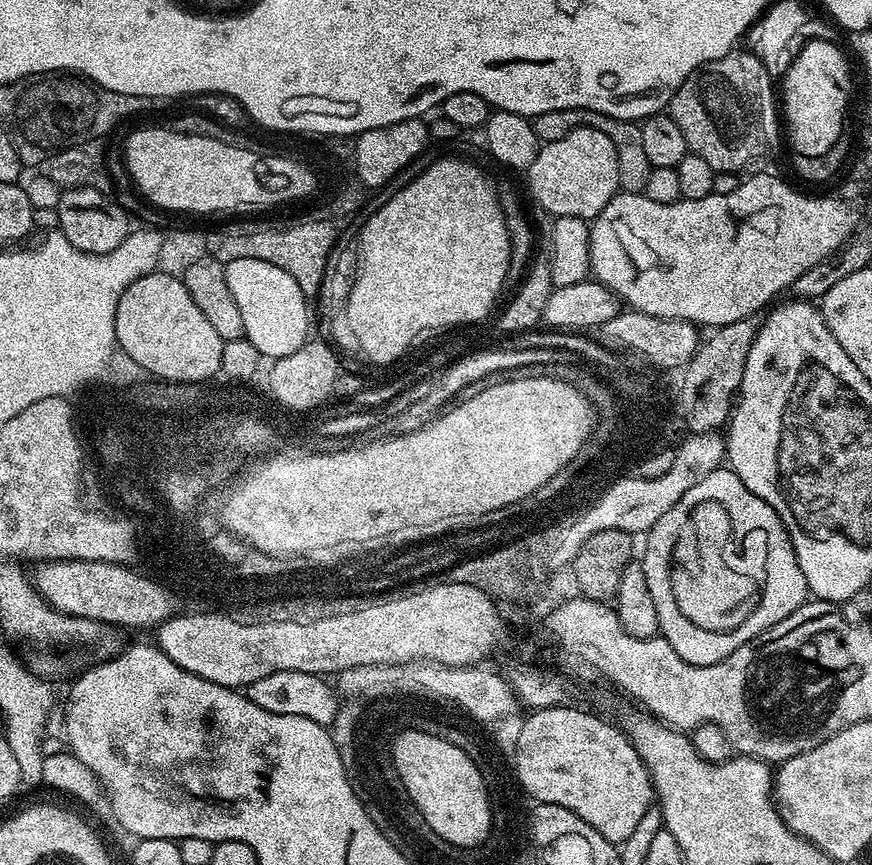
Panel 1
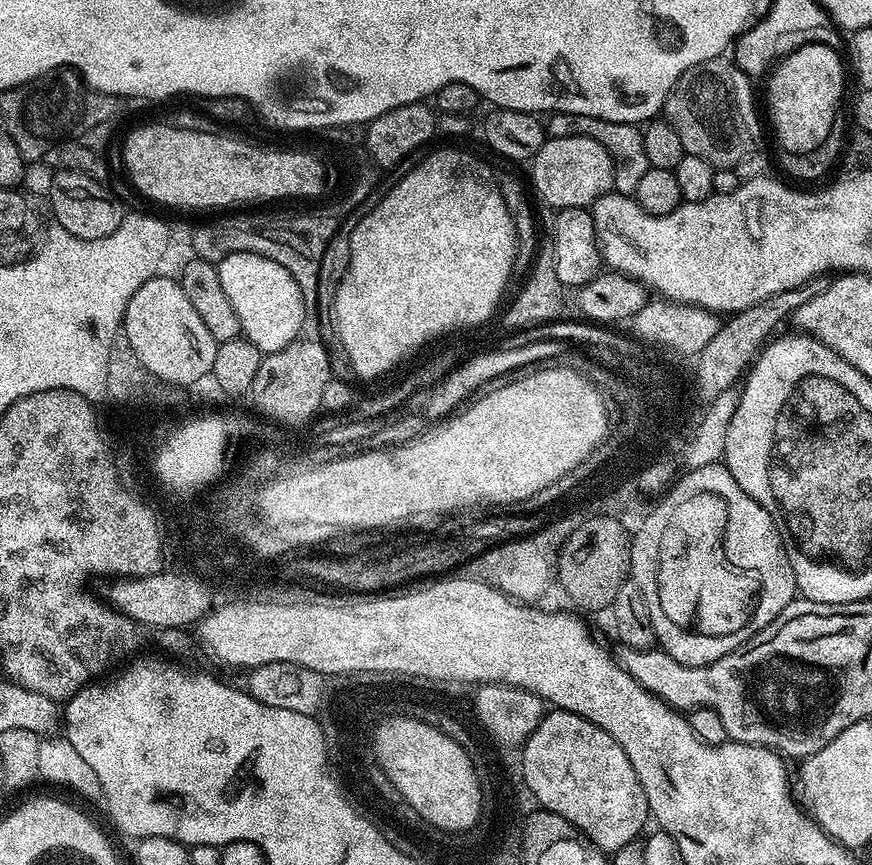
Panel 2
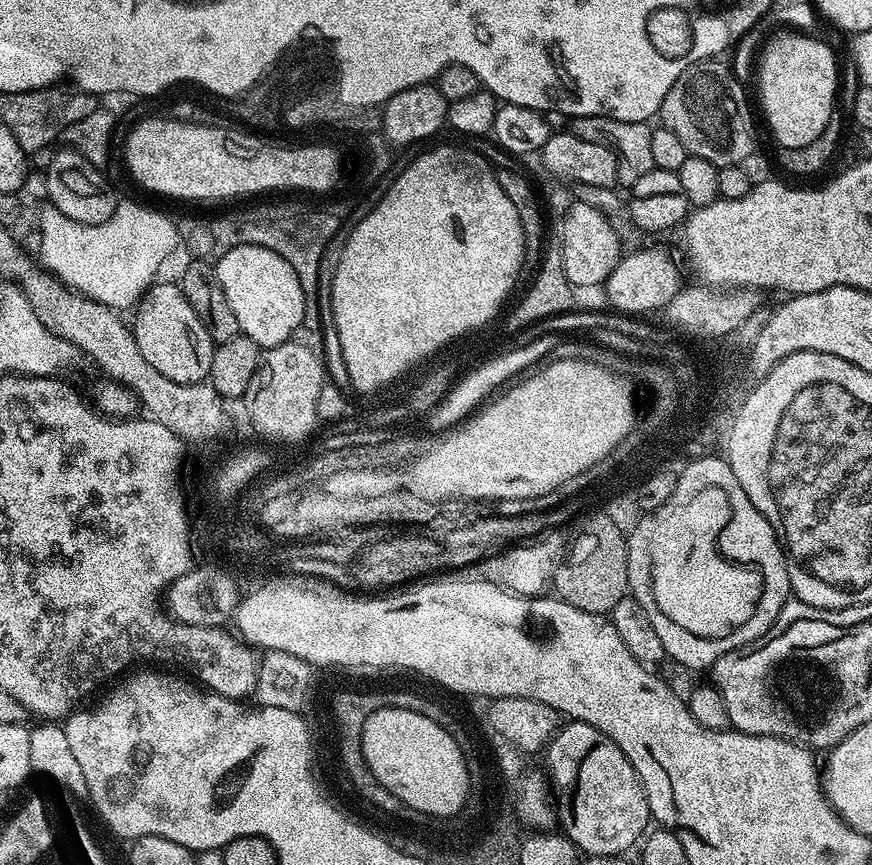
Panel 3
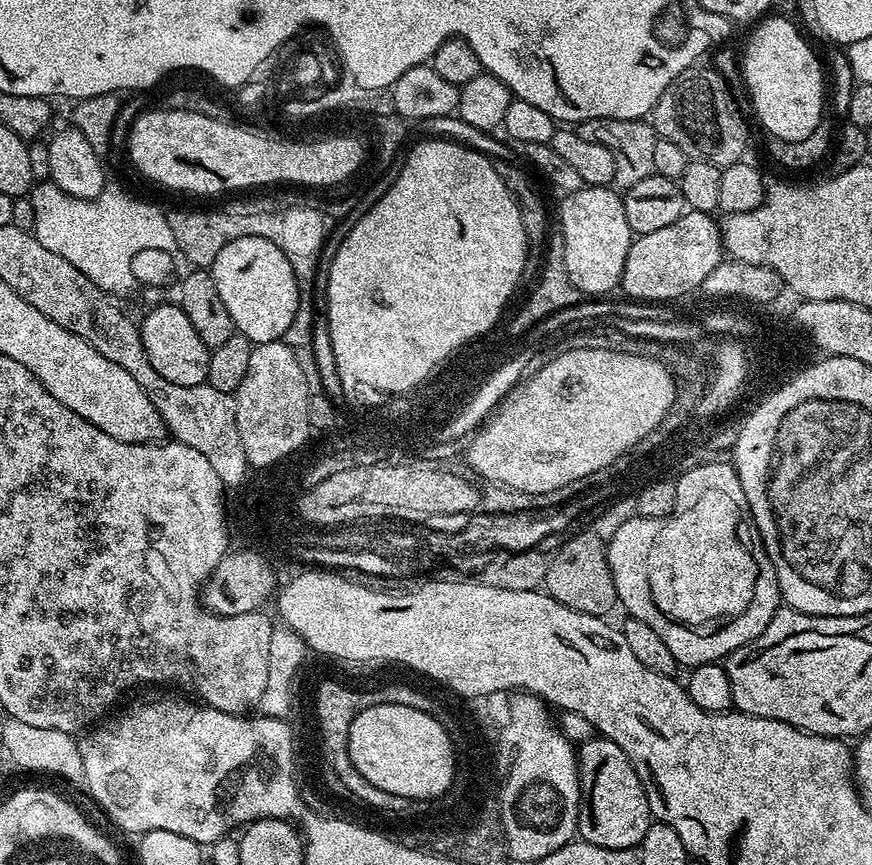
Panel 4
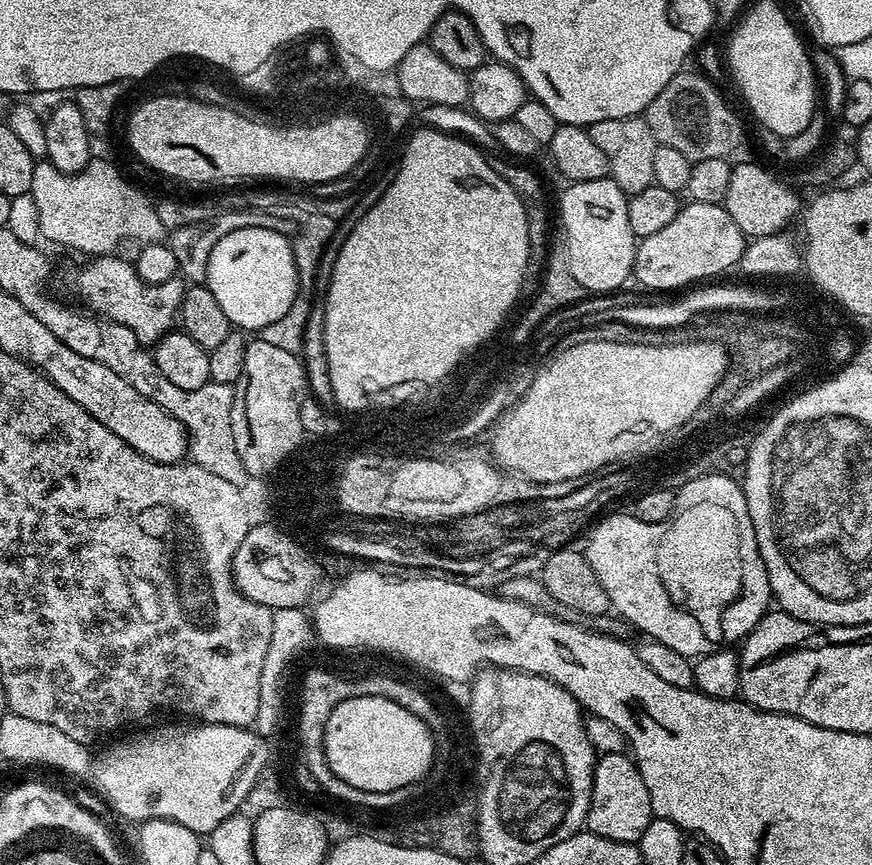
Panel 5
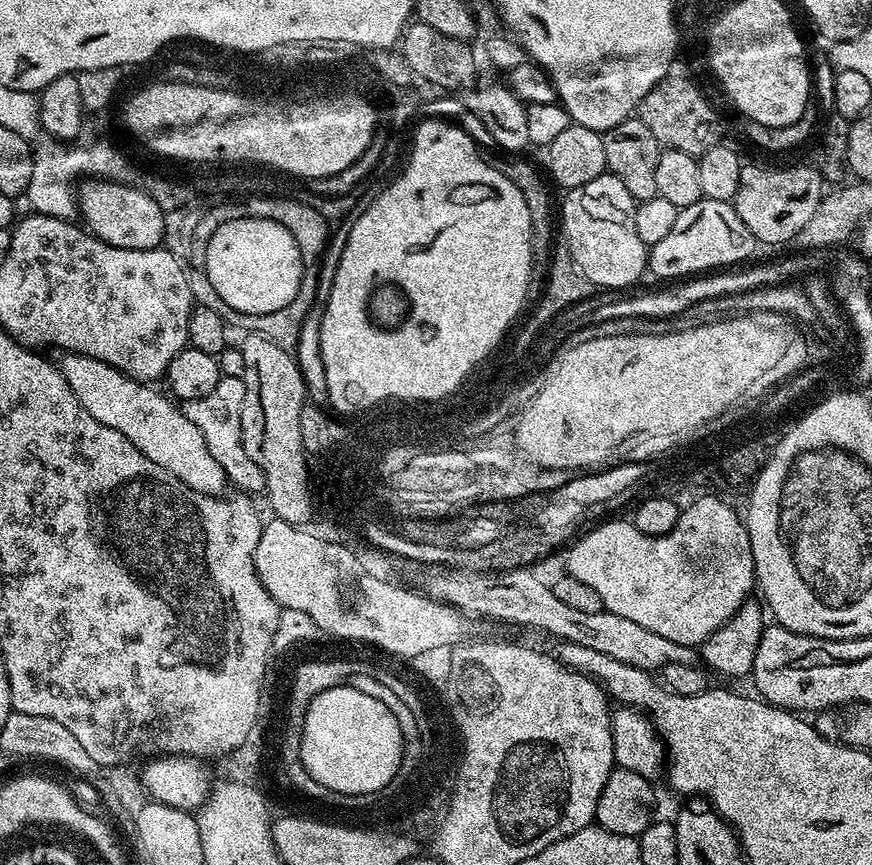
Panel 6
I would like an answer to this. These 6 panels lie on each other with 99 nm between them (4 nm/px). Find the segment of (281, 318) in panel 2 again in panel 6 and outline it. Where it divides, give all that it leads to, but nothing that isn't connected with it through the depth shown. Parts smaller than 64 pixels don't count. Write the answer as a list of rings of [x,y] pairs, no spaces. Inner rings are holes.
[[[236,218],[218,227],[206,246],[205,272],[225,304],[242,314],[254,315],[268,314],[286,306],[298,294],[300,282],[306,275],[300,247],[294,238],[290,238],[290,230],[266,218]]]

